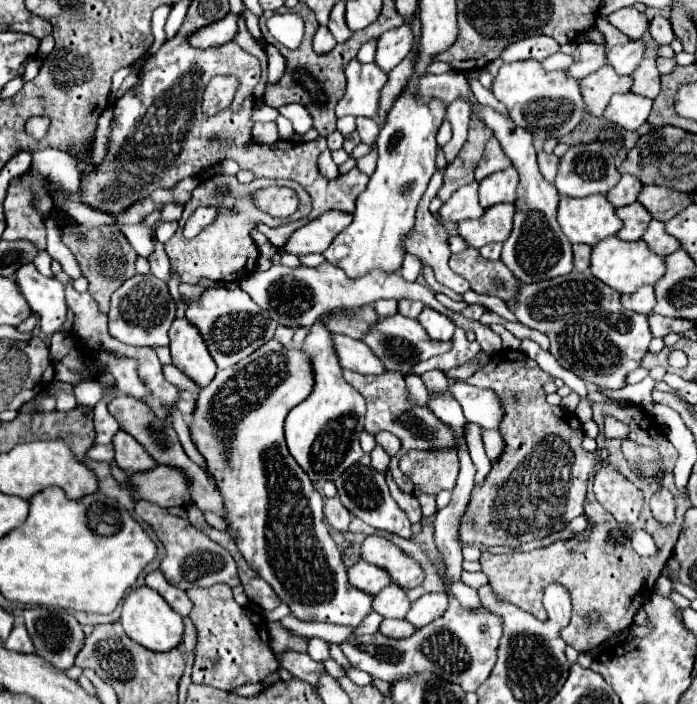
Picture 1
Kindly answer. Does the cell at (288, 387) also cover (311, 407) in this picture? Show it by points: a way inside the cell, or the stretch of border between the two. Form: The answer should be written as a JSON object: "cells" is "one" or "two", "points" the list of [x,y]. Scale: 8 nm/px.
{"cells":"two","points":[[303,351],[308,355],[310,364],[312,364],[314,385],[309,396],[296,407],[293,407],[292,411],[289,411],[284,422],[285,437]]}

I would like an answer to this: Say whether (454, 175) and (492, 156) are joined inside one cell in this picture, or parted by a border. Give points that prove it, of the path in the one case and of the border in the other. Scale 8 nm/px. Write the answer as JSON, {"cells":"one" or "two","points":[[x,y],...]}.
{"cells":"two","points":[[476,180],[475,169],[482,159],[486,144],[491,137],[494,137]]}

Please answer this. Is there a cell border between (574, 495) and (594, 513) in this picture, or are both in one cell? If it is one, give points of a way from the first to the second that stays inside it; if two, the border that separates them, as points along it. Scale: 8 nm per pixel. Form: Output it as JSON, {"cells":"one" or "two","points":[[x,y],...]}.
{"cells":"two","points":[[584,514],[584,504],[587,489]]}

